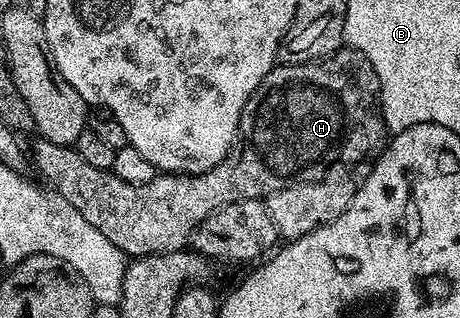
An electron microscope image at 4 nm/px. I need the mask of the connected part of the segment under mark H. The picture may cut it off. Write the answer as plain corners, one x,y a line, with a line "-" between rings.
343,47
330,57
319,57
302,65
275,64
274,69
264,75
260,87
256,87
244,107
234,148
219,165
203,173
162,173
154,177
152,183
124,183
124,179
111,170
91,167
87,161
80,159
77,148
41,139
35,140
32,165
42,172
41,180
53,192
68,199
68,203
72,203
72,207
76,207
76,211
80,211
80,215
84,215
84,219
100,231
100,235
116,243
127,258
177,253
191,244
191,234
198,224
225,205
244,199
265,199
289,185
325,178
326,169
333,165
354,165
365,157
373,158
388,137
376,104
377,93
378,76
372,63
368,63
360,51

